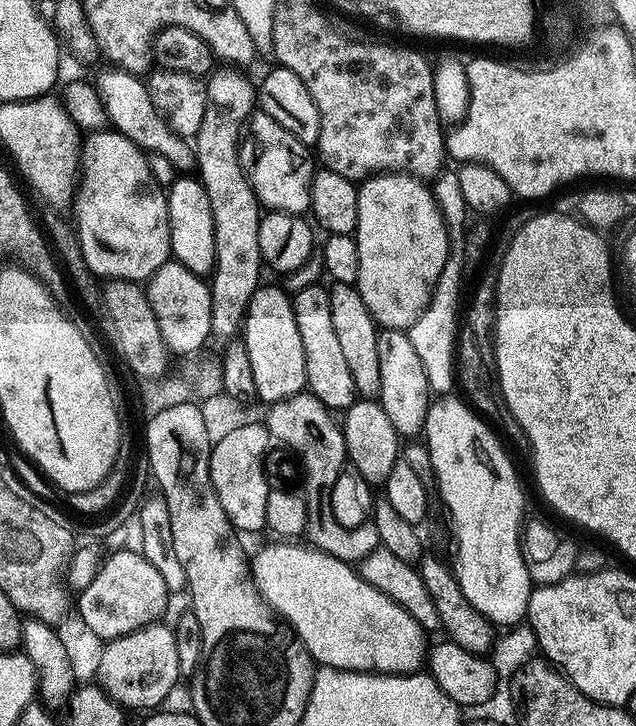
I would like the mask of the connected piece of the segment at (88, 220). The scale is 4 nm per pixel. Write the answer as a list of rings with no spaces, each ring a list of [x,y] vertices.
[[[102,128],[90,139],[90,175],[82,193],[83,220],[78,225],[78,242],[95,276],[117,275],[142,282],[175,255],[174,198],[164,187],[162,178],[158,178],[155,165],[147,159],[149,157],[135,143],[113,129]]]

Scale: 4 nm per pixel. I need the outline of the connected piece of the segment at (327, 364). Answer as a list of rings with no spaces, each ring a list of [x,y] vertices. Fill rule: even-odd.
[[[323,287],[302,289],[292,296],[292,309],[294,326],[298,326],[298,342],[302,346],[302,366],[306,383],[314,386],[314,390],[318,390],[318,394],[322,394],[322,398],[330,402],[336,413],[353,413],[362,402],[360,391],[358,382],[354,382],[354,374],[350,374],[346,354],[342,354],[342,346],[338,346],[327,291]]]

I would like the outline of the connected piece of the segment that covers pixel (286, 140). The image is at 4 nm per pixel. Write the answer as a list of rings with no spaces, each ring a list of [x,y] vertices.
[[[271,118],[261,119],[254,132],[254,164],[256,160],[256,178],[254,184],[262,197],[263,203],[269,204],[276,212],[288,212],[291,216],[307,217],[308,211],[315,207],[316,187],[319,184],[319,173],[315,163],[296,145],[297,133],[282,122]]]

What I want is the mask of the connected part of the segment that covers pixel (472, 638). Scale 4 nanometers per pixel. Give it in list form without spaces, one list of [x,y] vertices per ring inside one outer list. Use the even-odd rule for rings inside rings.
[[[436,574],[433,580],[429,579],[427,581],[428,593],[430,594],[430,614],[433,623],[436,624],[440,631],[443,643],[447,645],[449,649],[457,652],[465,652],[474,658],[482,658],[491,664],[499,663],[501,659],[500,650],[506,642],[511,640],[513,629],[509,627],[509,625],[503,624],[498,618],[489,615],[483,605],[475,599],[472,599],[473,601],[470,600],[467,594],[455,583],[459,584],[448,574]]]

